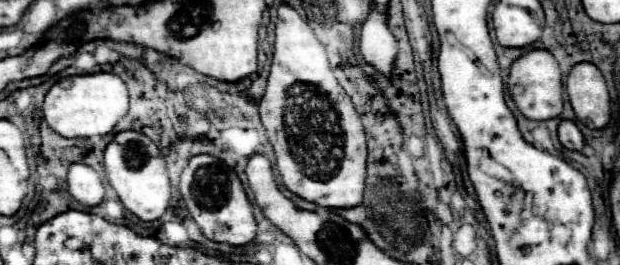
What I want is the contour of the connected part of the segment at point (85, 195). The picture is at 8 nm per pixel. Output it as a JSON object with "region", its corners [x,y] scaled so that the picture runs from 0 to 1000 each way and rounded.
{"region":[[[116,619],[110,634],[110,672],[106,672],[110,725],[135,777],[148,785],[158,777],[168,747],[168,694],[152,634],[142,619]]]}

